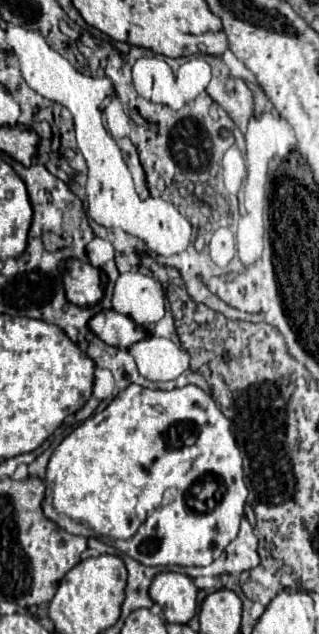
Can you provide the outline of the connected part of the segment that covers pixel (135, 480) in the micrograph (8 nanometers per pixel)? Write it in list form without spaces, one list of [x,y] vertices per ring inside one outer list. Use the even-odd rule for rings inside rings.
[[[130,384],[102,412],[94,414],[82,426],[78,426],[70,436],[66,436],[64,442],[58,444],[58,448],[52,452],[52,456],[50,456],[52,460],[48,462],[48,476],[44,478],[44,484],[46,484],[46,498],[42,502],[44,516],[48,520],[56,522],[62,530],[66,530],[70,534],[78,534],[84,538],[98,538],[146,566],[208,566],[238,536],[240,520],[244,516],[244,507],[249,494],[248,488],[244,484],[242,466],[244,458],[234,442],[231,425],[232,422],[216,406],[214,398],[208,392],[200,390],[198,386],[184,386],[184,388],[174,388],[174,390],[150,390],[150,388],[142,388],[138,384]],[[204,502],[206,502],[206,510],[176,510],[174,508],[174,506],[202,506]]]

